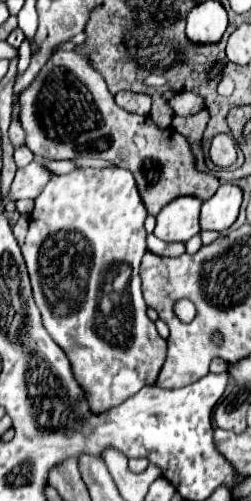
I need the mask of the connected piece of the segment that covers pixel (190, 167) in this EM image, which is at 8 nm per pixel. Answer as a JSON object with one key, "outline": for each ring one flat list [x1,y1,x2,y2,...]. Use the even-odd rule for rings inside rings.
{"outline":[[56,50,50,62,36,76,34,84,22,94,22,126,26,128,28,148,36,158,44,160,100,158,130,170,136,178,148,214,158,214,170,200,186,194,198,196,200,200,208,200,220,186,216,176,210,176,208,172,200,172,196,168,196,158,190,148,190,142,182,134,174,132,172,128,160,130,150,116,138,116,128,110,122,110,114,102,114,96,110,94,102,74,90,68,86,56,78,54,76,50]]}

